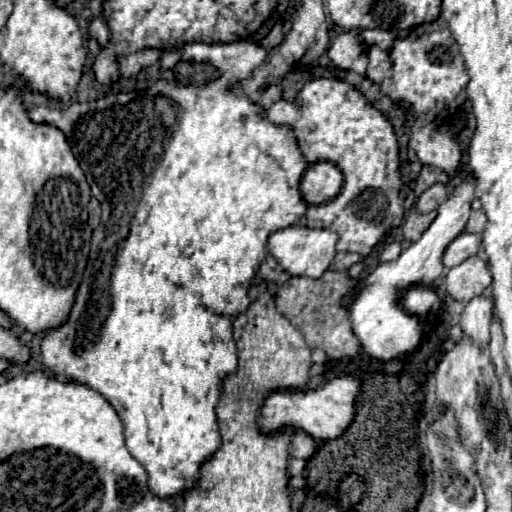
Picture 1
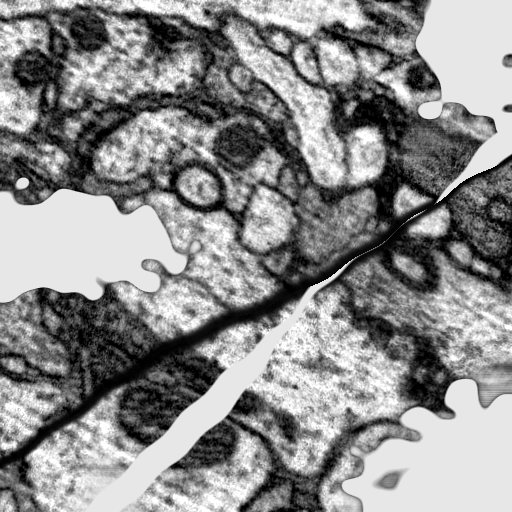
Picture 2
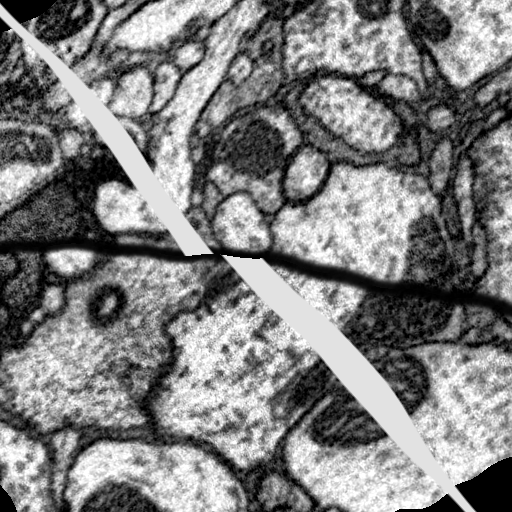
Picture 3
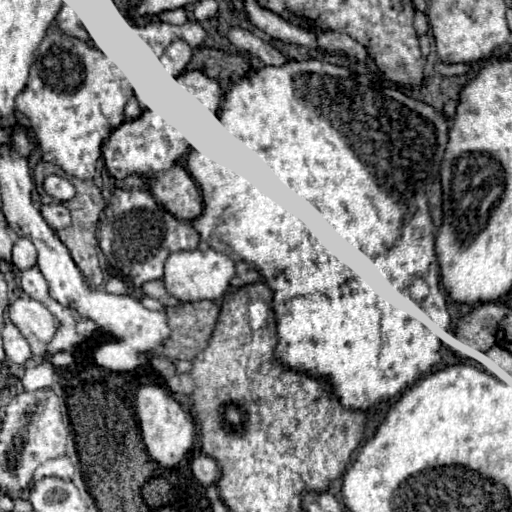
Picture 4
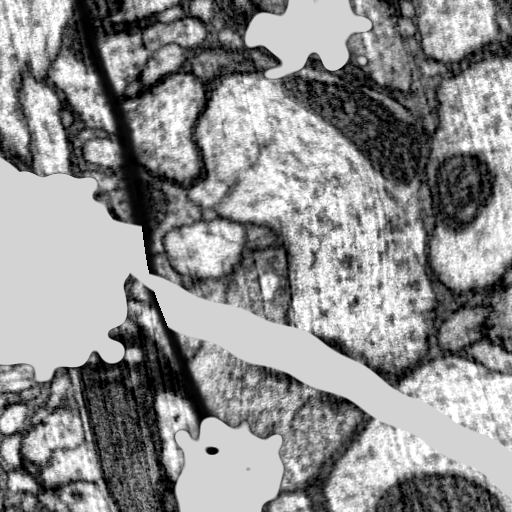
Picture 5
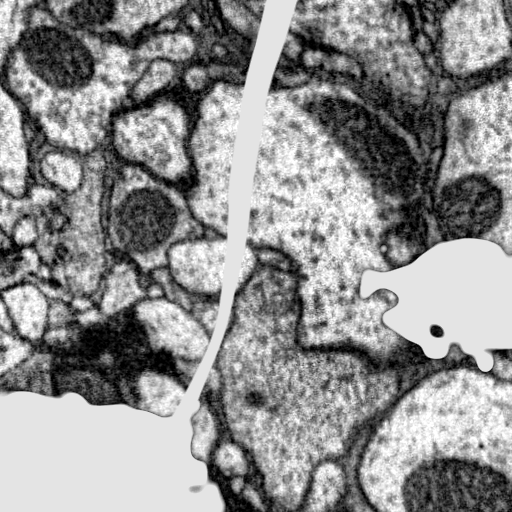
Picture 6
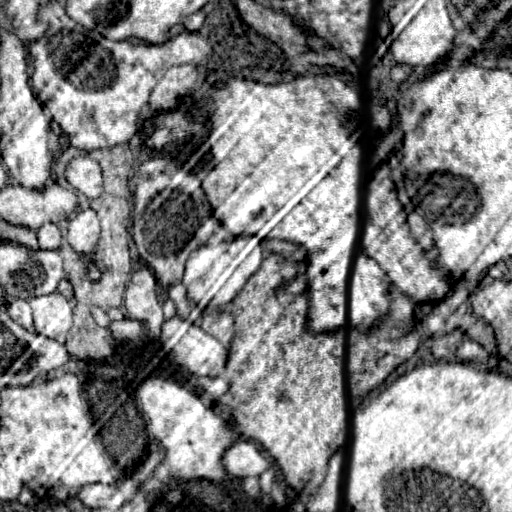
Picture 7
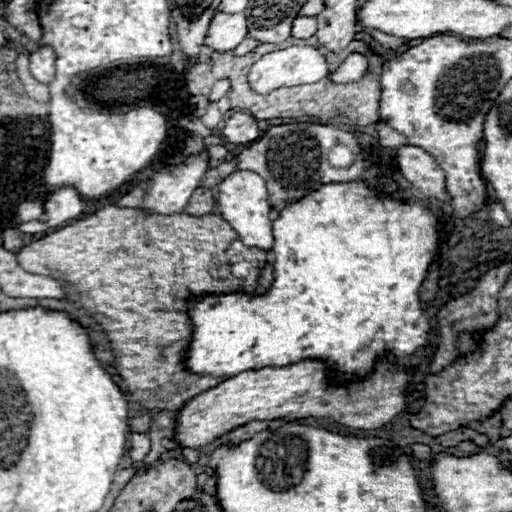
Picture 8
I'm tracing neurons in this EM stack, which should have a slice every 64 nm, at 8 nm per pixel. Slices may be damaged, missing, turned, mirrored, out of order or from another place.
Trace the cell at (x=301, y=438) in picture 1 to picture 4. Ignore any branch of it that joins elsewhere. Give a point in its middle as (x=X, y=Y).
(x=205, y=468)

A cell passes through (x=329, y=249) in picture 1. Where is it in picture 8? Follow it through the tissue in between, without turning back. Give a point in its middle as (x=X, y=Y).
(x=242, y=200)

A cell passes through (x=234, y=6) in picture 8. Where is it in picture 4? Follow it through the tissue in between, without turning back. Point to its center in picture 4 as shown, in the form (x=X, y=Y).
(x=18, y=351)

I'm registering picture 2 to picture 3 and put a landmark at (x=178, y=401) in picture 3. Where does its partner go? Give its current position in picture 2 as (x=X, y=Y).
(x=358, y=377)

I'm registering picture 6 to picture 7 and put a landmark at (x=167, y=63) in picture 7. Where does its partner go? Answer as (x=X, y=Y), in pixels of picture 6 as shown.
(x=146, y=63)

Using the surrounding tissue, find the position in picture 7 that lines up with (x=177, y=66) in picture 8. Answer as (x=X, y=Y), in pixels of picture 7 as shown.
(x=87, y=367)

